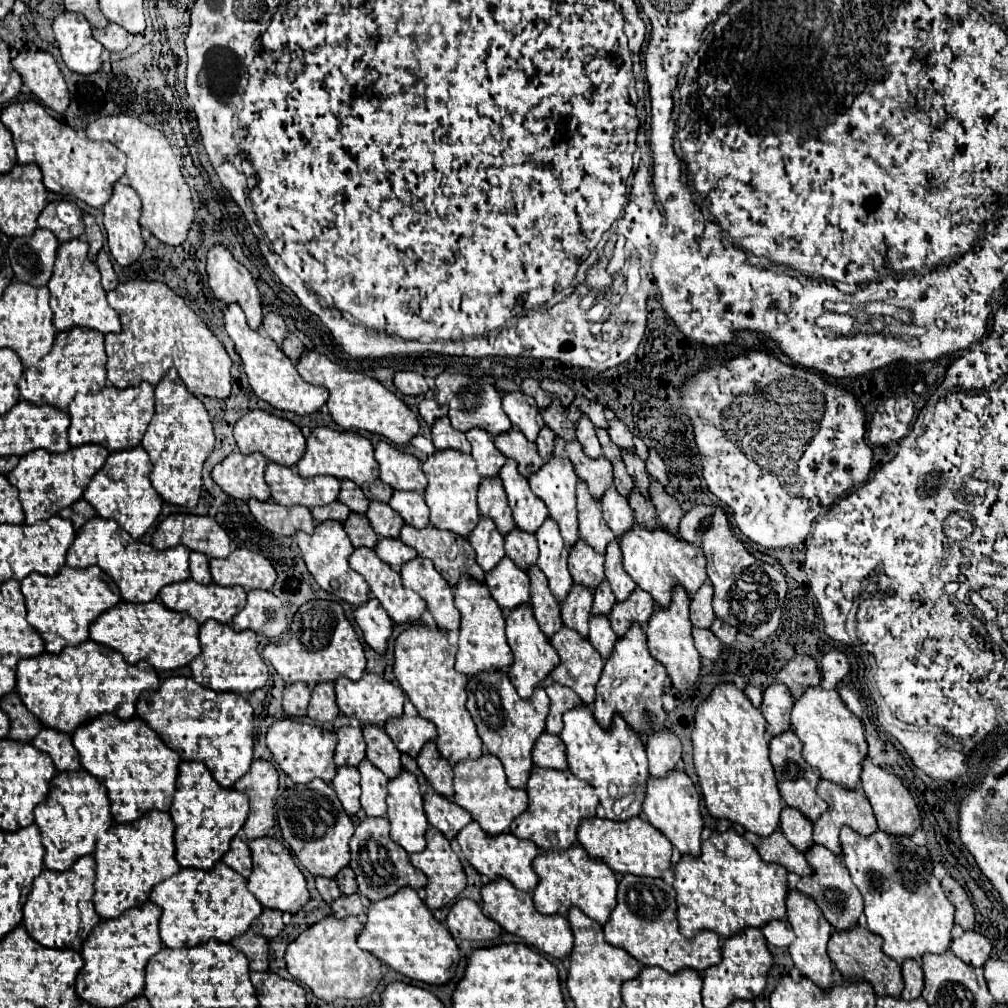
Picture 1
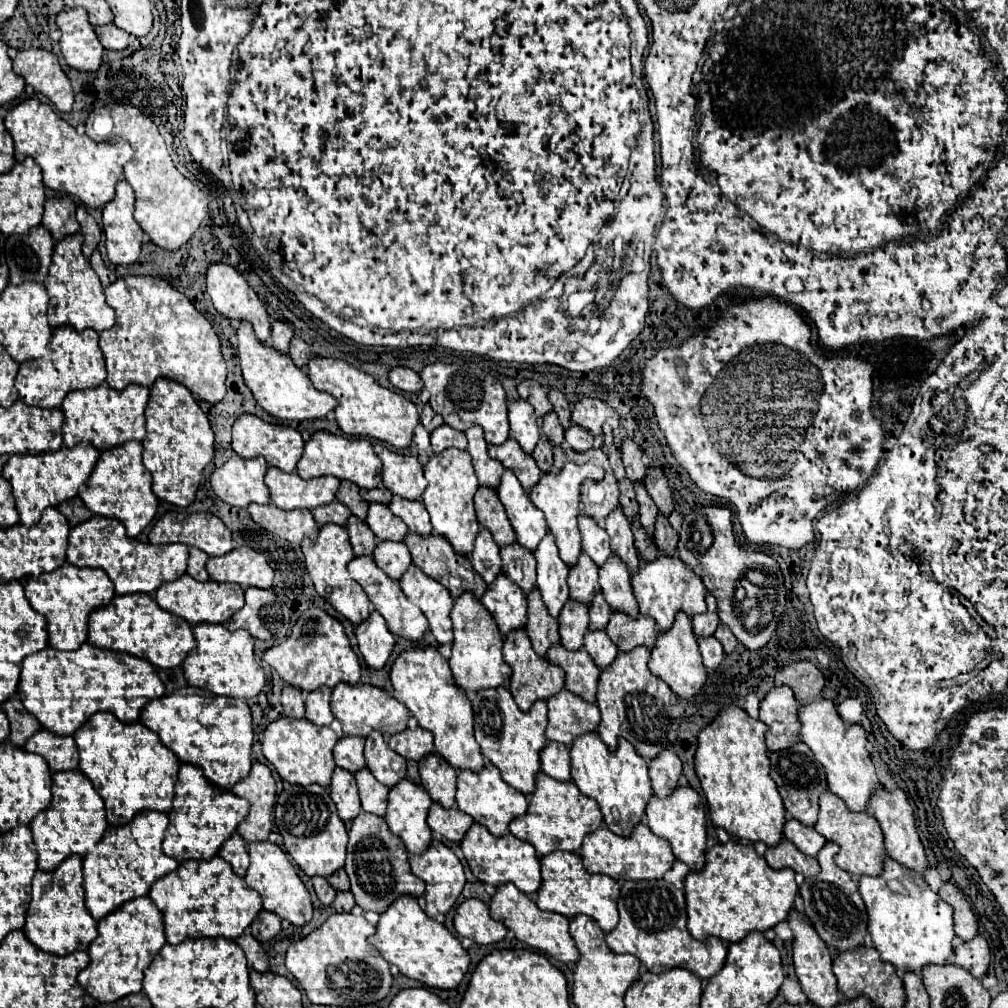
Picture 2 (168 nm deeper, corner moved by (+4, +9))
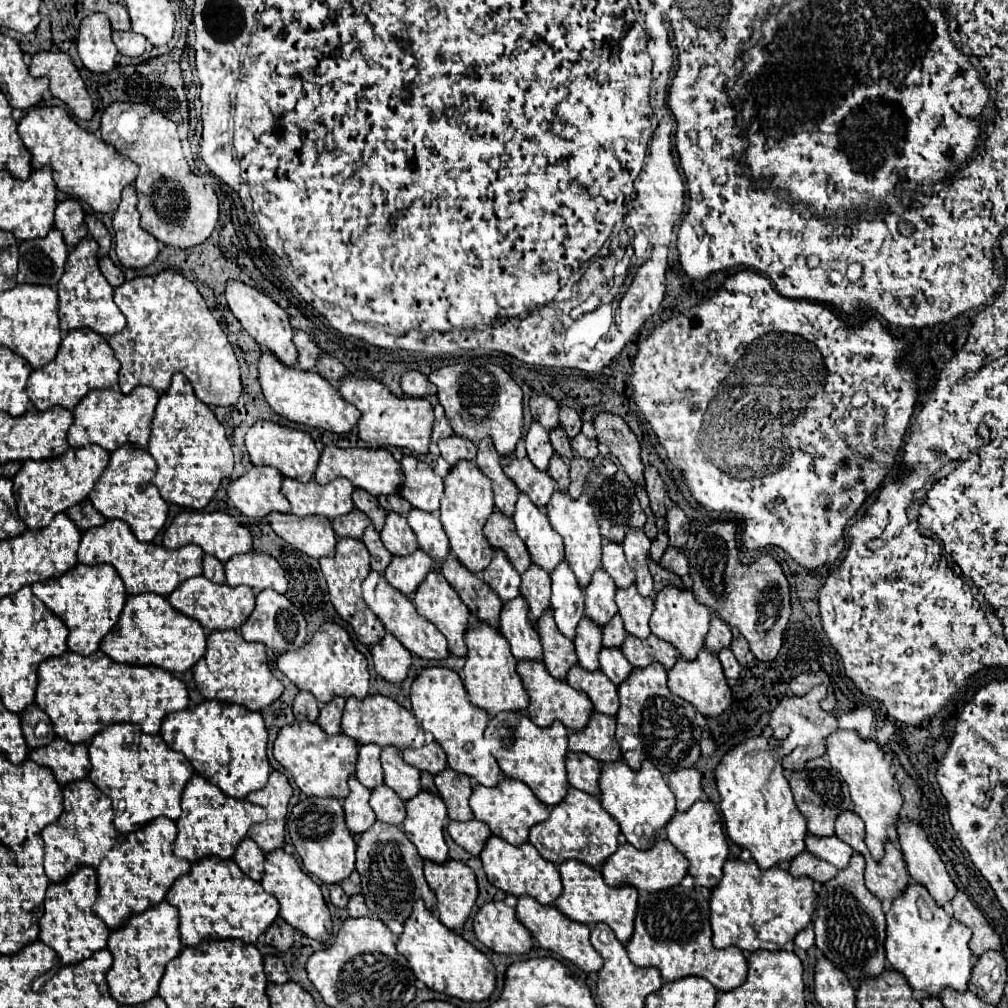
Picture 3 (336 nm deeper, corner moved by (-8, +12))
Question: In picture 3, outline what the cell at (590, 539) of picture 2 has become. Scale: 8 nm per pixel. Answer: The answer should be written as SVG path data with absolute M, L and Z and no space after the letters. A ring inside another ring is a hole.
M606 543L602 549L602 569L614 579L618 589L628 589L636 583L636 573L630 569L624 549L618 543Z

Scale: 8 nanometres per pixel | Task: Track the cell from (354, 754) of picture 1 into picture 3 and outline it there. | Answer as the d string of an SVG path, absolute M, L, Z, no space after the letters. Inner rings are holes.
M362 745L358 751L358 763L356 763L356 779L366 789L376 789L382 785L382 765L380 765L380 747L378 745Z

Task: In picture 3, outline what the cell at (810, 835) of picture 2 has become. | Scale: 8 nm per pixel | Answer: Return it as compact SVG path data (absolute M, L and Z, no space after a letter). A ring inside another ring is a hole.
M808 835L806 837L806 849L818 857L818 859L824 859L832 865L836 865L838 869L844 869L848 867L850 863L850 857L854 855L852 847L848 847L844 841L840 841L836 835L832 837L814 837L814 835Z

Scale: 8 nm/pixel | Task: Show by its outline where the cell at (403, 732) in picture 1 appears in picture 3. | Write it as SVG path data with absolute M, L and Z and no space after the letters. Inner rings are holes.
M430 743L420 749L404 749L402 759L412 767L416 767L418 771L428 771L430 775L438 775L448 767L446 755L438 743Z

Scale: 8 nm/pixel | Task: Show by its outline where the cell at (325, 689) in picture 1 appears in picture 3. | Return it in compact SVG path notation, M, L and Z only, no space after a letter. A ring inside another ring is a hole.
M336 697L330 703L322 705L320 709L320 717L318 717L318 725L322 727L322 731L326 731L328 735L338 735L340 733L340 719L342 719L342 711L344 711L344 703L346 699Z

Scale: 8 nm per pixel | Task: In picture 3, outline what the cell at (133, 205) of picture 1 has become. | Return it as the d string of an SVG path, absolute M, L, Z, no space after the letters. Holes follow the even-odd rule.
M132 185L124 187L122 201L112 215L114 249L124 267L142 269L158 257L158 241L140 227L136 211L136 191Z

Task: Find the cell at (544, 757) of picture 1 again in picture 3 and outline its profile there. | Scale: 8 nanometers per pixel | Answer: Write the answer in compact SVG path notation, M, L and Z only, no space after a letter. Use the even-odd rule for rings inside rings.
M568 753L566 769L572 787L592 795L600 795L600 787L598 787L600 763L596 759L592 759L586 753Z

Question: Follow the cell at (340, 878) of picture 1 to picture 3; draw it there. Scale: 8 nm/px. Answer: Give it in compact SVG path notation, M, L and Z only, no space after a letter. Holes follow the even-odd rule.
M354 871L352 875L350 875L350 879L346 879L346 881L342 881L340 883L342 885L342 889L352 897L352 895L356 895L356 893L360 893L360 875Z

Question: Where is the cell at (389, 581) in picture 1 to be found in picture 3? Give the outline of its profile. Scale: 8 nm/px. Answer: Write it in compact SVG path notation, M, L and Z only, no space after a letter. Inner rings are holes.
M370 571L370 575L362 583L362 589L364 589L364 601L376 613L376 617L382 621L386 631L392 633L414 657L440 661L440 659L446 659L450 655L444 635L432 623L428 623L426 619L420 619L412 601L406 599L404 595L400 595L400 591L396 591L394 587L390 587L388 581L384 579L384 575L380 575L376 571Z

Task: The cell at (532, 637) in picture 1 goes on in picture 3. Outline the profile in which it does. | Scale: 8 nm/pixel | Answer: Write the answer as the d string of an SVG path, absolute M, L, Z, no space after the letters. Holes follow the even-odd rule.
M518 661L516 671L530 697L530 707L526 711L532 723L536 723L538 727L548 727L554 721L560 721L568 731L578 731L580 727L584 727L584 723L588 723L588 715L594 711L594 705L586 693L572 689L566 681L554 679L546 671L544 663L538 663L538 661Z

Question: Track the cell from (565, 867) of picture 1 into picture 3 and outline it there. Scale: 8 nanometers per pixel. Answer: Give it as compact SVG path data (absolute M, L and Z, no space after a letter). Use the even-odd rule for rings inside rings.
M564 861L558 869L562 875L564 891L554 901L556 909L560 913L564 913L568 919L584 923L588 927L596 925L596 923L606 923L614 931L614 935L620 943L628 943L628 939L632 937L632 931L634 931L638 891L634 887L622 887L622 889L608 887L598 869L592 869L590 865L584 865L580 861Z

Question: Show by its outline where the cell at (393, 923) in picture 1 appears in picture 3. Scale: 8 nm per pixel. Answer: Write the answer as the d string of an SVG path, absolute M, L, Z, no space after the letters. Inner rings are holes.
M416 901L410 919L404 923L404 933L398 941L398 953L408 959L410 969L428 989L456 997L462 1001L488 1001L496 989L496 971L484 953L464 941L460 935L444 927L438 917Z

